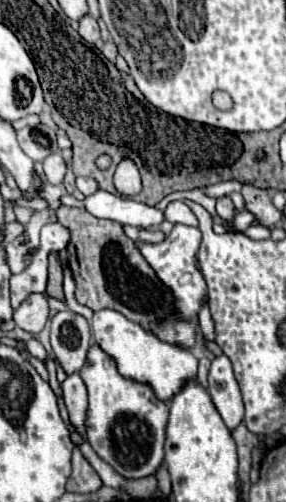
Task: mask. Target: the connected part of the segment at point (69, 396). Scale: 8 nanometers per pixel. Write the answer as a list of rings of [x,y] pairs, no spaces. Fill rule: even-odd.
[[[77,372],[69,374],[65,382],[61,384],[61,388],[63,388],[65,406],[69,410],[69,418],[73,426],[83,434],[85,432],[85,412],[87,412],[87,388]]]

